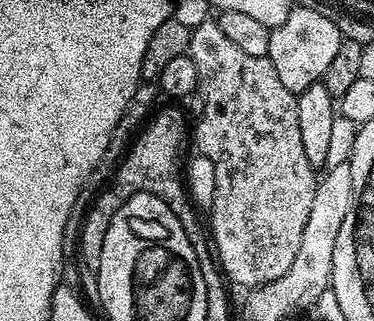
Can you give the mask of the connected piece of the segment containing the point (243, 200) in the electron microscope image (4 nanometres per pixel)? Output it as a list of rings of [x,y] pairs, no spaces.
[[[217,20],[202,21],[190,30],[190,52],[188,54],[192,63],[196,63],[196,75],[198,76],[198,88],[200,98],[202,97],[202,118],[192,129],[193,144],[198,144],[198,149],[210,160],[210,165],[214,168],[214,202],[210,205],[210,225],[208,221],[208,233],[212,238],[212,248],[217,256],[218,264],[227,280],[238,285],[243,285],[243,290],[249,291],[258,288],[259,285],[267,285],[288,267],[292,267],[292,262],[296,259],[296,251],[300,251],[300,239],[304,239],[304,225],[308,223],[308,215],[312,212],[312,199],[316,196],[319,174],[308,163],[308,155],[304,153],[304,142],[300,140],[300,122],[296,116],[296,94],[288,91],[284,83],[280,83],[280,75],[276,75],[276,67],[272,67],[269,57],[257,57],[247,55],[245,51],[240,51],[240,47],[235,47],[231,41],[220,31]]]

